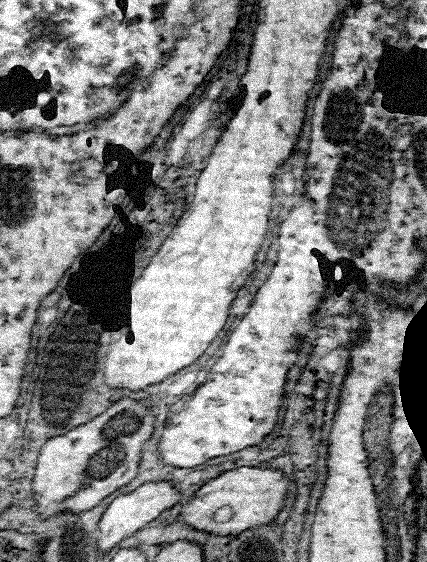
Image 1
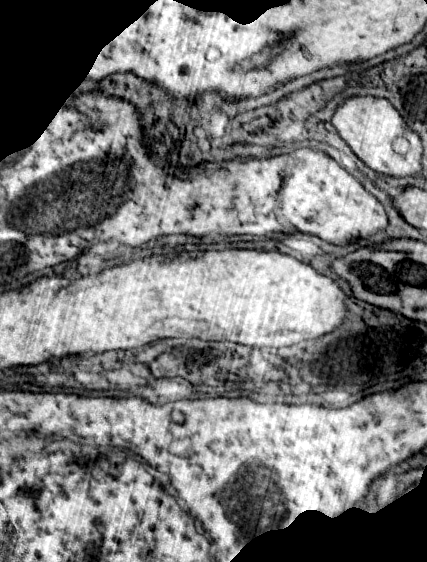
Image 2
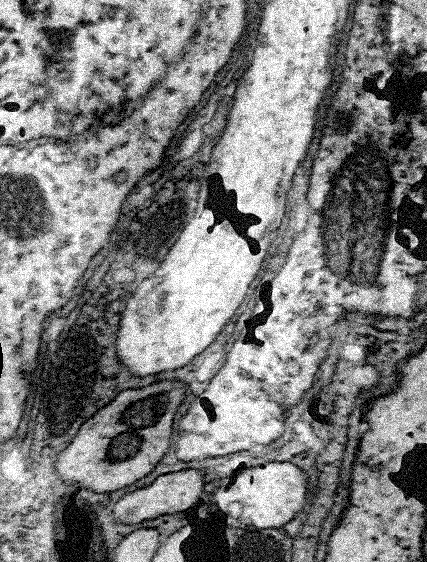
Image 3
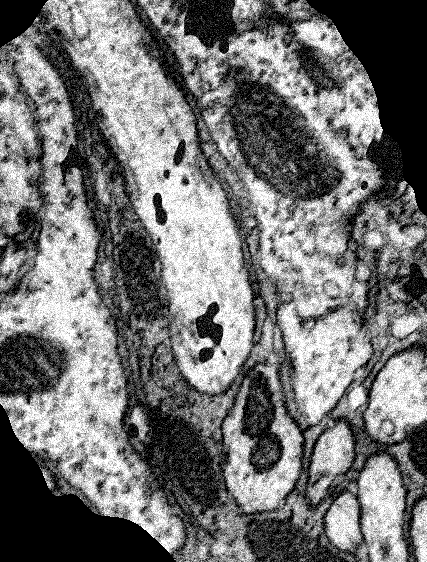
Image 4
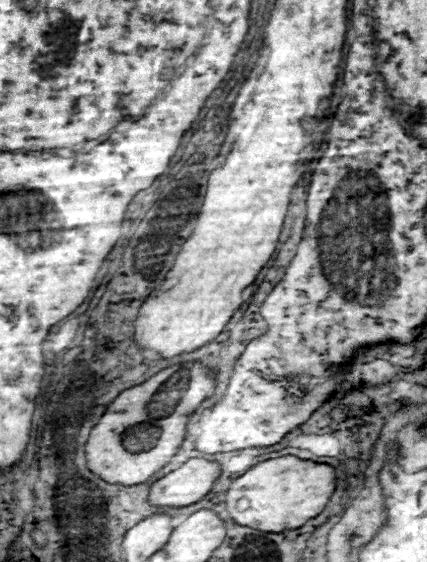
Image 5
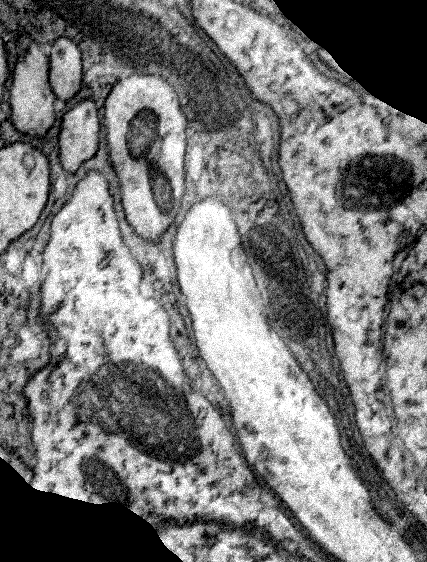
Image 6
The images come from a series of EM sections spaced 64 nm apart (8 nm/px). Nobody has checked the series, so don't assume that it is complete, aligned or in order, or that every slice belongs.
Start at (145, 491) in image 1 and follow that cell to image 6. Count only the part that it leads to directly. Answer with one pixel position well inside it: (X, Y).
(77, 140)

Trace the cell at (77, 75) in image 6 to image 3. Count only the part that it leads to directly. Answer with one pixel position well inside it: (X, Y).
(134, 554)

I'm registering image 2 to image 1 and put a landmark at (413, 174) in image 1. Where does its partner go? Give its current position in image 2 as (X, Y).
(17, 168)

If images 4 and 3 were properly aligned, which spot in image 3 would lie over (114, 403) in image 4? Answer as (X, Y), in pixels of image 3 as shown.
(57, 300)

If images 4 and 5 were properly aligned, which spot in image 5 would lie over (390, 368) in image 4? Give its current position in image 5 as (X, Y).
(281, 466)

